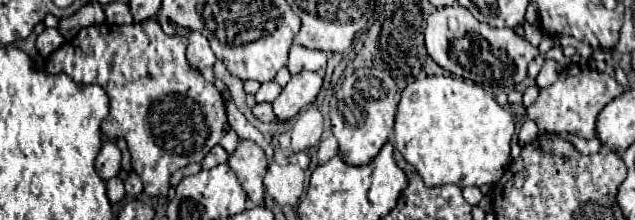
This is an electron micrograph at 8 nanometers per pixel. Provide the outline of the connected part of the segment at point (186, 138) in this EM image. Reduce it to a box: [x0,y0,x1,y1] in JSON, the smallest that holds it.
[44,19,226,197]

